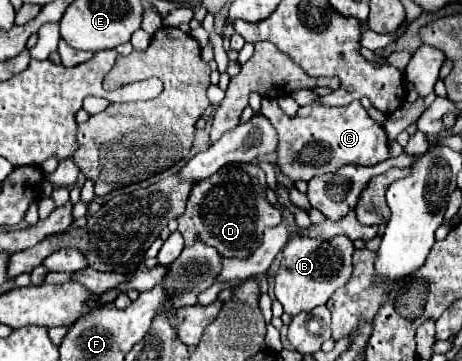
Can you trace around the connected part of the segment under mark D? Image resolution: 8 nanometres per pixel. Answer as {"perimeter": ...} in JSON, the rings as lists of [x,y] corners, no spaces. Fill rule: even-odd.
{"perimeter":[[[254,163],[224,165],[206,181],[196,181],[184,215],[176,219],[184,245],[190,247],[200,239],[204,245],[216,247],[222,257],[248,257],[260,245],[262,231],[280,223],[278,211],[268,203],[264,191],[266,175]]]}

